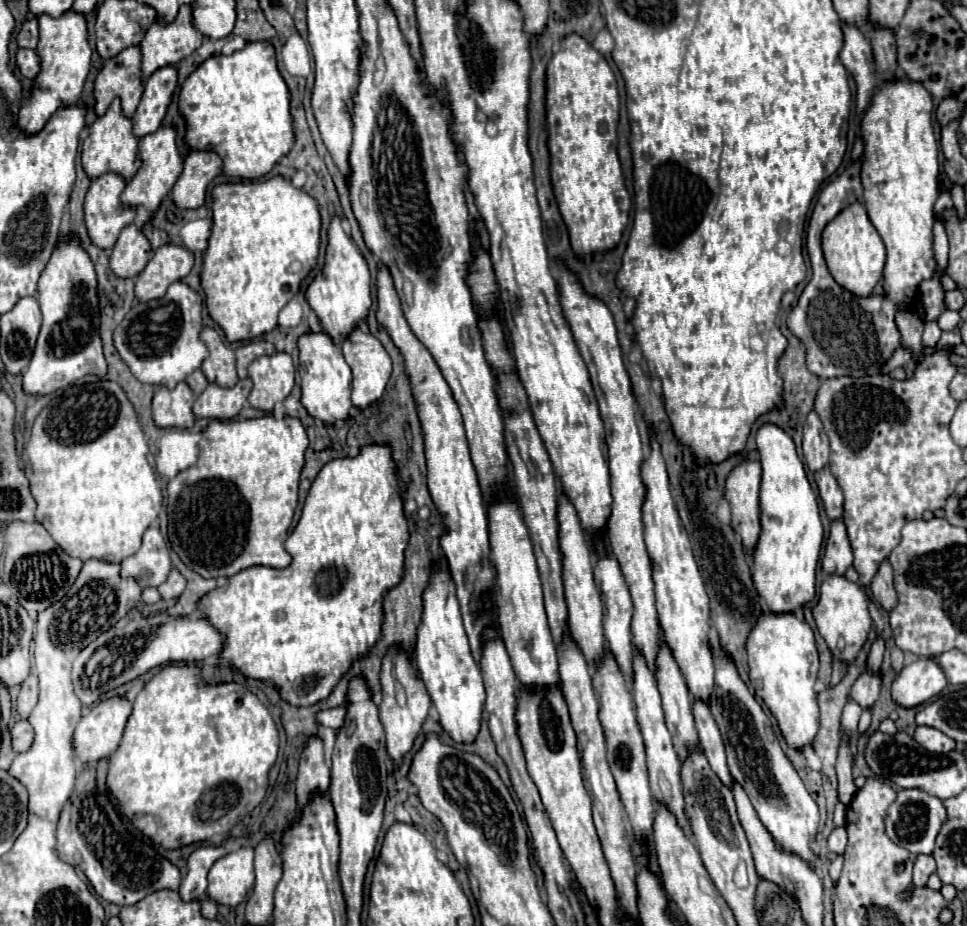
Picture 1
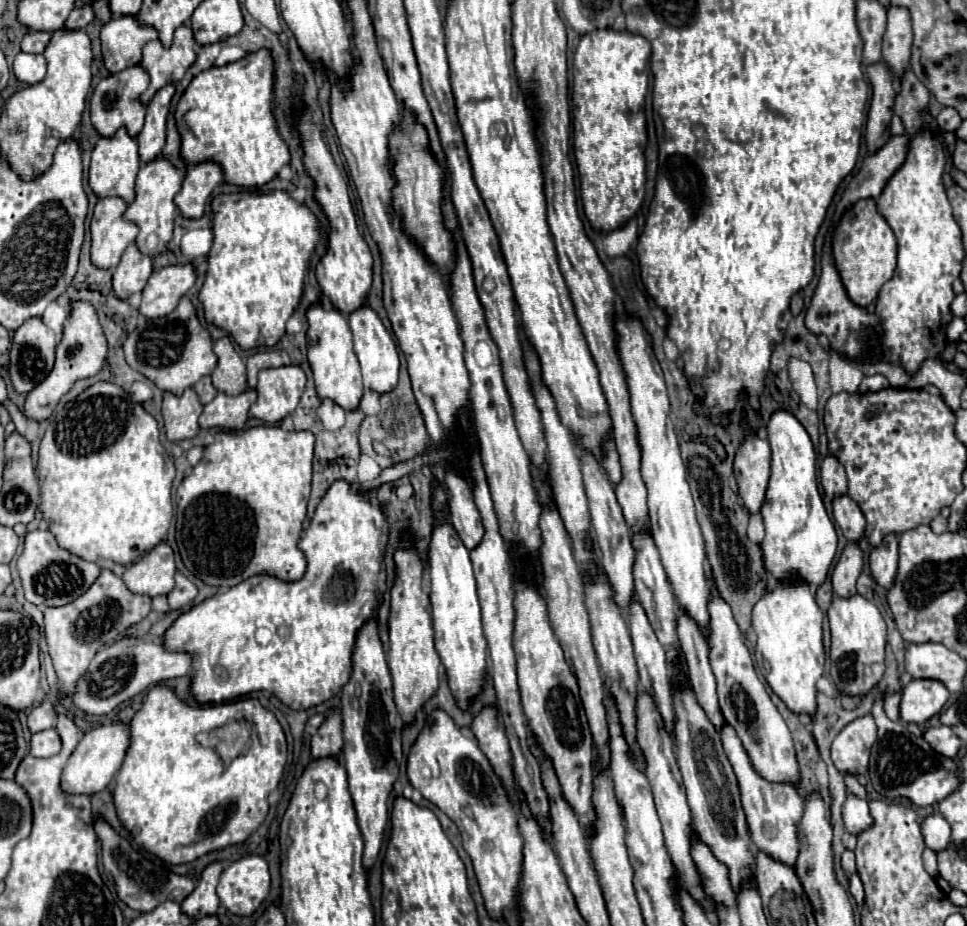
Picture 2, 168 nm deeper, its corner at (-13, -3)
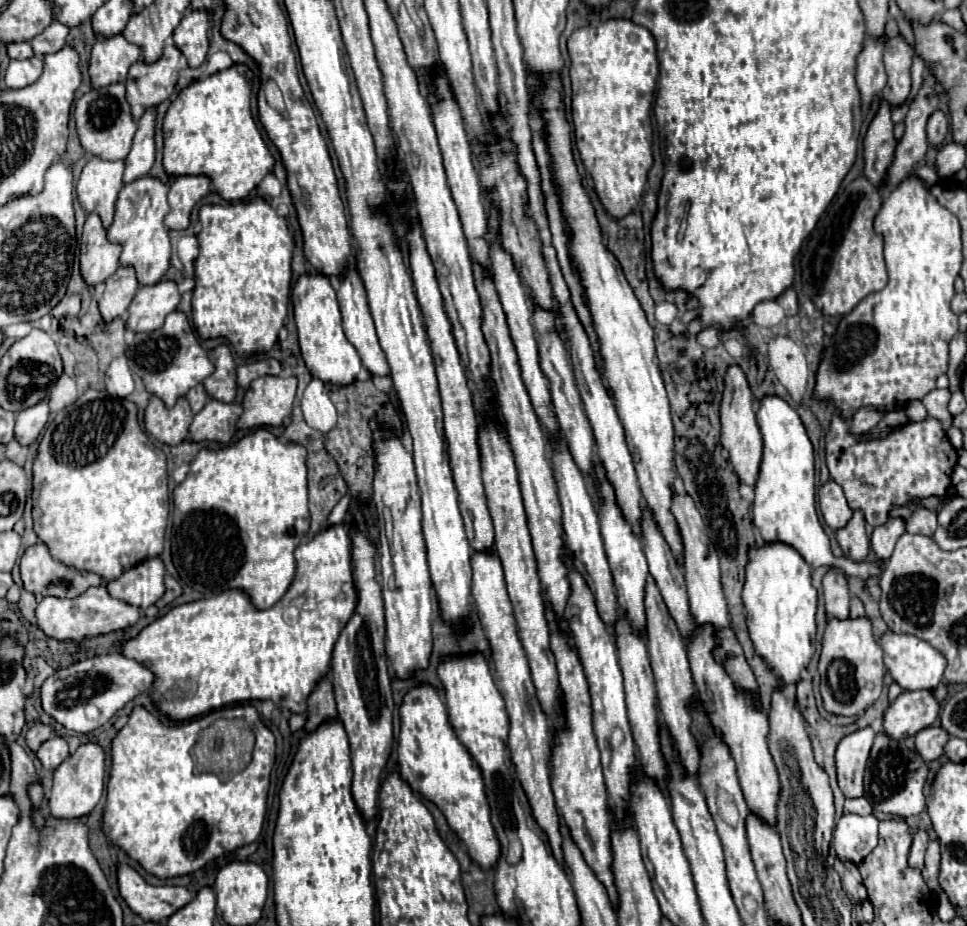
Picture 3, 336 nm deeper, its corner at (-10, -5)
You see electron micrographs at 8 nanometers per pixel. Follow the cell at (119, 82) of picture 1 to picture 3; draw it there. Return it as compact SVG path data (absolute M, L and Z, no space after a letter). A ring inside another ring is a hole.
M116 82L110 86L102 86L102 88L92 88L90 92L86 92L78 100L74 116L76 116L78 138L86 152L102 160L124 160L128 156L138 124L130 114L130 104L126 100L124 82Z

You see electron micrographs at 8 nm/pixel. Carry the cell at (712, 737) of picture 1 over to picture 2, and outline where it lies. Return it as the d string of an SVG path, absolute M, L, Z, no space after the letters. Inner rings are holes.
M681 608L677 612L677 636L679 636L681 652L687 662L687 672L697 702L707 712L711 722L719 728L723 724L723 718L717 704L715 676L709 666L709 648L699 624Z

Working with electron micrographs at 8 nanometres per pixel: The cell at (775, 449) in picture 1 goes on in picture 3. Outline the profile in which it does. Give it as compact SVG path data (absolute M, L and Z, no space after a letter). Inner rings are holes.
M764 398L760 402L760 410L756 414L758 426L762 428L762 438L764 438L764 456L760 464L760 474L756 482L756 500L752 506L752 520L754 526L758 528L762 540L766 544L772 542L782 542L792 546L800 556L812 566L834 566L836 558L832 556L830 550L830 538L826 536L818 514L816 514L816 486L815 486L815 468L814 468L814 450L808 440L808 434L804 430L804 424L800 416L782 400L782 398Z

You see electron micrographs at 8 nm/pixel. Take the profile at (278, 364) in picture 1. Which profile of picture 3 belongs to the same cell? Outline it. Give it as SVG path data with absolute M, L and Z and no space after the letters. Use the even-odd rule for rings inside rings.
M262 376L252 382L244 396L244 412L238 420L240 428L282 426L292 414L296 396L296 378Z

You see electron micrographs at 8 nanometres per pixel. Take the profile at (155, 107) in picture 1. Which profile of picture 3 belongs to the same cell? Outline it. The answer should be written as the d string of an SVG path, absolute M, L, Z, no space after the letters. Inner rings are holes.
M148 108L144 116L138 120L138 130L132 142L132 150L126 156L126 172L124 182L132 182L134 178L142 178L150 172L154 164L154 126L156 126L156 110Z

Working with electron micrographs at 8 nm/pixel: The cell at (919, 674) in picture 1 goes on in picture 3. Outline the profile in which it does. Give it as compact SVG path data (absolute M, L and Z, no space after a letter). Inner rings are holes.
M904 690L884 714L884 730L890 738L906 738L932 726L940 704L930 690Z

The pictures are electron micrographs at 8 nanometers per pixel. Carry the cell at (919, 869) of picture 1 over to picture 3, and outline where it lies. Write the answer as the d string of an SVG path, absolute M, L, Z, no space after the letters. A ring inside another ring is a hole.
M916 832L916 834L914 834L914 842L912 842L912 850L910 850L910 866L924 870L926 846L928 846L928 836L926 836L926 832Z

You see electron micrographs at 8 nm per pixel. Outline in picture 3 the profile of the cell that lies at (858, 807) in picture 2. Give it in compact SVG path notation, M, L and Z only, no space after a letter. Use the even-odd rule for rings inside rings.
M844 812L834 830L834 848L842 862L862 862L878 844L878 818Z

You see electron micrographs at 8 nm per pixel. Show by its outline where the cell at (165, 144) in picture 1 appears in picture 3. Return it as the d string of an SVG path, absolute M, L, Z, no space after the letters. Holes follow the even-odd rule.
M142 176L122 188L122 194L118 196L118 210L114 214L114 222L108 228L108 238L112 242L122 244L122 256L120 264L130 264L136 268L136 276L140 286L154 284L158 282L164 272L170 266L170 238L168 238L168 228L164 226L164 216L168 214L168 184L164 184L158 178L152 176ZM150 198L150 208L140 208L142 200Z

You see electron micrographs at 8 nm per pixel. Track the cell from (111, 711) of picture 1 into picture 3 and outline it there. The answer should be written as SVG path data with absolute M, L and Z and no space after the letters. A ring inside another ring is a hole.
M96 742L80 744L74 754L70 754L54 772L54 786L48 794L50 814L56 818L80 818L94 810L102 796L104 788L104 770L106 770L106 754L102 746Z

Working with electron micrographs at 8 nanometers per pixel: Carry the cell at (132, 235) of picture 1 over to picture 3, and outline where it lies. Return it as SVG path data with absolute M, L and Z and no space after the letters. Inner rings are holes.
M120 266L108 280L106 290L100 300L100 314L106 318L106 322L118 318L124 314L124 310L130 306L136 290L138 290L138 278L134 266Z

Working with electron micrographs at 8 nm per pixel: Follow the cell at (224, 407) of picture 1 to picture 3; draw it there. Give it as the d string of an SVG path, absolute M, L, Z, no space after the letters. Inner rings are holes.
M208 400L208 404L194 416L190 426L190 438L194 442L220 442L226 444L236 432L236 422L244 412L242 404L226 404L220 400Z

